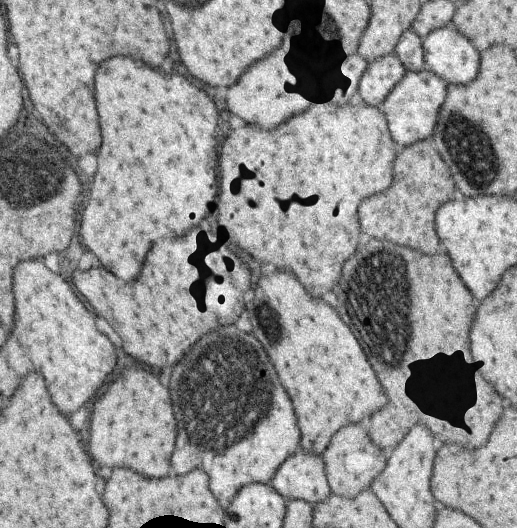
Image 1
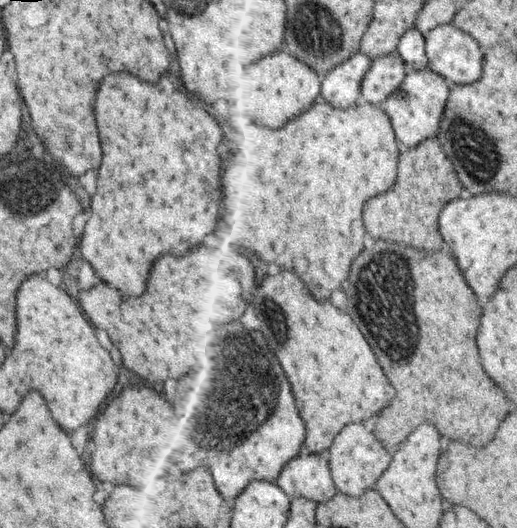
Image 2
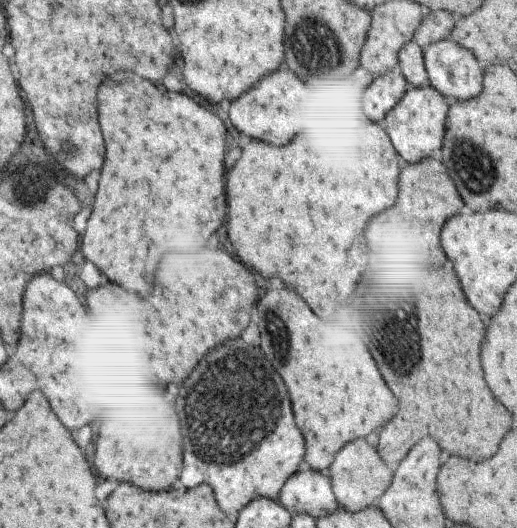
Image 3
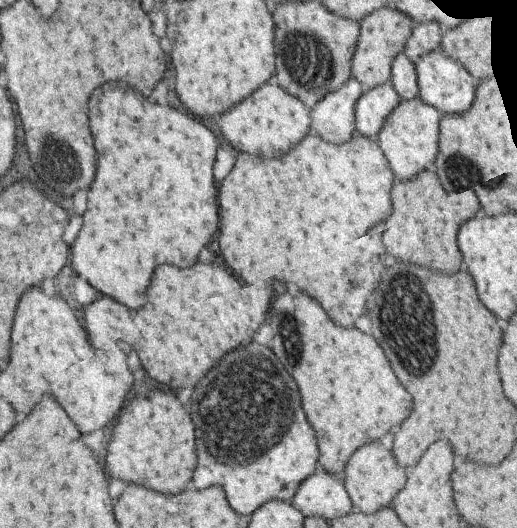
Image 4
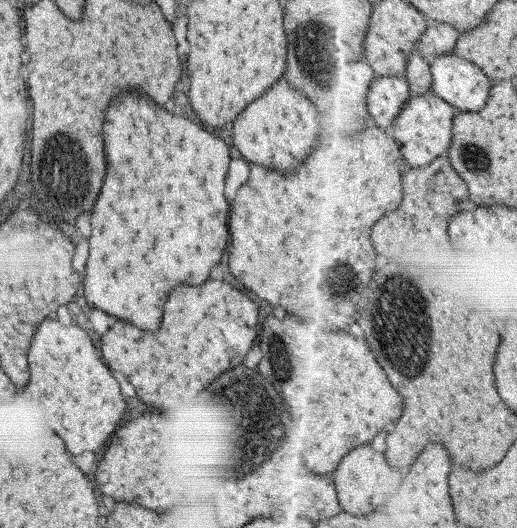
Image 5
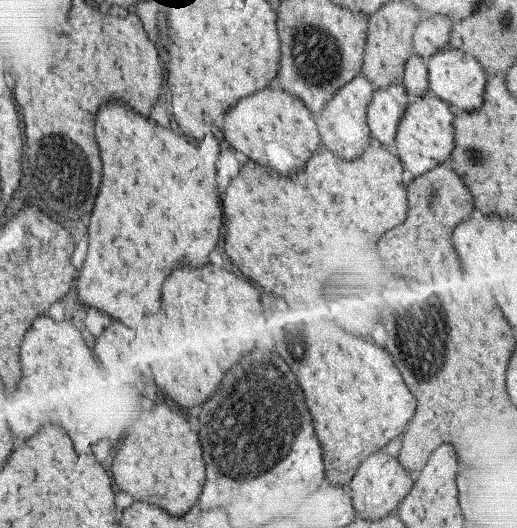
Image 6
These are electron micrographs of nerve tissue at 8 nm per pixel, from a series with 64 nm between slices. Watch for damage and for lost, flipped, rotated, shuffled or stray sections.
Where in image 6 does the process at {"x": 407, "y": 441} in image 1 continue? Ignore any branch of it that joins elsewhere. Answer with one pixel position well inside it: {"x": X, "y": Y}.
{"x": 431, "y": 510}

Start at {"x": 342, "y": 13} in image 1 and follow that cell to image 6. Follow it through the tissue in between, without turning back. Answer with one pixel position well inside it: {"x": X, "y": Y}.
{"x": 322, "y": 46}

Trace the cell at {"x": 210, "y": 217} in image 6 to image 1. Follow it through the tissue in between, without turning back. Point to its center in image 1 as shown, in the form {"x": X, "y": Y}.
{"x": 160, "y": 135}

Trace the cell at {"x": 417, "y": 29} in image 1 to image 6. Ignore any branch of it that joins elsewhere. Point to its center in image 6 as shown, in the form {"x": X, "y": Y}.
{"x": 432, "y": 35}

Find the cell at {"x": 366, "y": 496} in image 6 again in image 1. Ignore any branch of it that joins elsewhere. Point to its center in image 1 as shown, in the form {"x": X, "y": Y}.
{"x": 352, "y": 461}

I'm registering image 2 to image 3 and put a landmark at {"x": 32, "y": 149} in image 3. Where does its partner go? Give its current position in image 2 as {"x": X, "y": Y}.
{"x": 30, "y": 158}

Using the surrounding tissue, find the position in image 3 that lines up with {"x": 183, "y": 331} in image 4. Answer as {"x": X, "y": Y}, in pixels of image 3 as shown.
{"x": 172, "y": 336}

